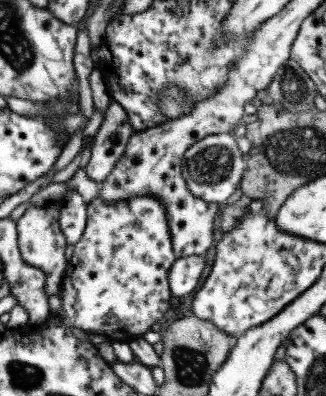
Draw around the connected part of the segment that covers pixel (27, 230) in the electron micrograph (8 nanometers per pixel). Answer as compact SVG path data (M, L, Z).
M51 203L40 208L29 206L16 221L16 224L18 246L23 261L43 270L47 274L47 277L45 277L46 295L56 294L60 298L59 294L63 287L63 276L65 276L68 264L65 258L65 249L67 249L68 242L59 225L58 205Z

